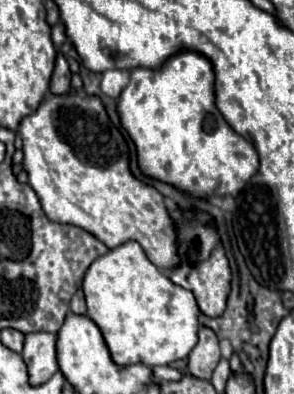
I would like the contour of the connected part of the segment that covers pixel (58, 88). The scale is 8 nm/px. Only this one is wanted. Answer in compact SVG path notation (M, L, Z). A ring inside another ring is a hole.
M63 54L57 56L57 64L55 64L55 72L51 78L51 94L69 94L71 92L71 72L69 66L63 58Z

